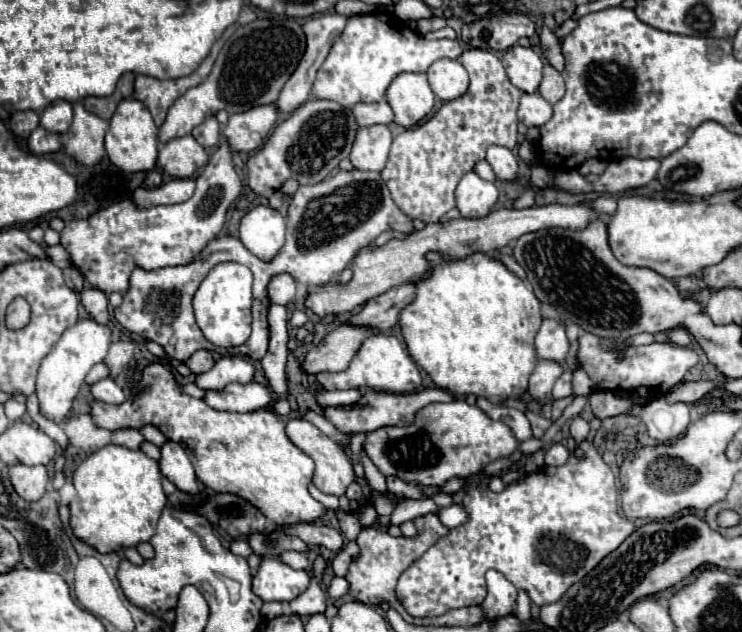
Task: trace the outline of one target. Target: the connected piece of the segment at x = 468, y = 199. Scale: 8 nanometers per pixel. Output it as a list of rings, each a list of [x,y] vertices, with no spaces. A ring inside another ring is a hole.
[[[475,172],[465,174],[455,190],[457,208],[463,218],[483,218],[489,214],[489,210],[493,210],[497,196],[497,186],[479,178]]]

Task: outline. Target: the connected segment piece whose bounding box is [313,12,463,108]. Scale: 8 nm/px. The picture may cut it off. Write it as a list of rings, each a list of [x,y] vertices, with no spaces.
[[[385,12],[351,16],[343,34],[335,40],[327,60],[313,82],[313,96],[319,100],[333,100],[345,108],[361,102],[381,102],[395,76],[401,72],[427,72],[427,68],[441,60],[457,60],[463,48],[459,40],[427,40],[411,30],[405,22],[385,20]]]

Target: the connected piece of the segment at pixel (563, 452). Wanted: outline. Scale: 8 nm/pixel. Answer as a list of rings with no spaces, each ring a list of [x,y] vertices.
[[[551,446],[545,452],[547,466],[563,466],[569,460],[569,450],[565,446]]]

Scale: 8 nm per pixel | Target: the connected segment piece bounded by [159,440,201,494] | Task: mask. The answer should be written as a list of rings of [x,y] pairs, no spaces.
[[[167,442],[161,448],[161,460],[159,460],[159,468],[161,474],[171,480],[181,492],[187,494],[199,494],[199,482],[191,464],[191,458],[187,456],[187,452],[177,444],[177,442]]]

